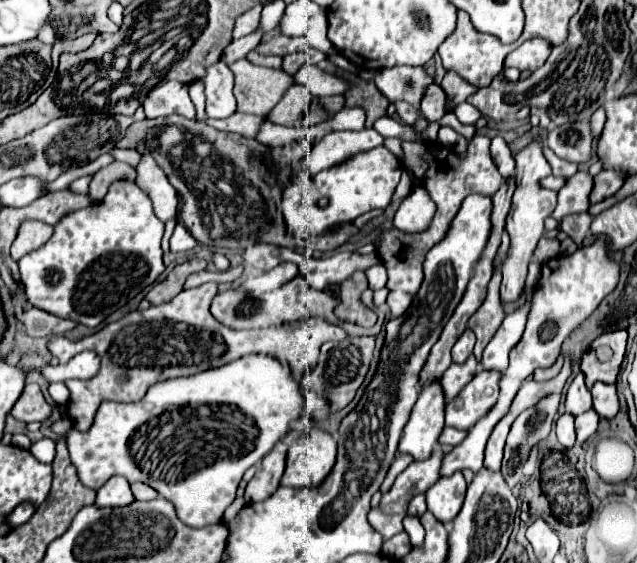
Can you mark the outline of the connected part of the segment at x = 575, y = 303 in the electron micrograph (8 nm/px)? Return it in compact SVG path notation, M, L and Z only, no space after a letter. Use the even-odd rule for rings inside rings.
M595 238L591 244L577 246L573 254L561 254L541 268L541 278L535 288L527 328L523 332L523 338L509 354L509 368L503 372L503 378L499 382L501 394L495 408L481 418L467 434L467 438L455 446L449 454L443 456L441 476L451 476L455 470L471 470L477 474L483 468L483 450L487 444L487 438L495 424L507 414L511 400L515 398L517 390L521 388L521 382L529 378L537 368L549 368L557 362L561 354L561 344L567 340L567 336L581 326L583 320L587 320L593 310L601 304L601 300L615 290L619 282L619 264L611 258L607 244L603 238Z

